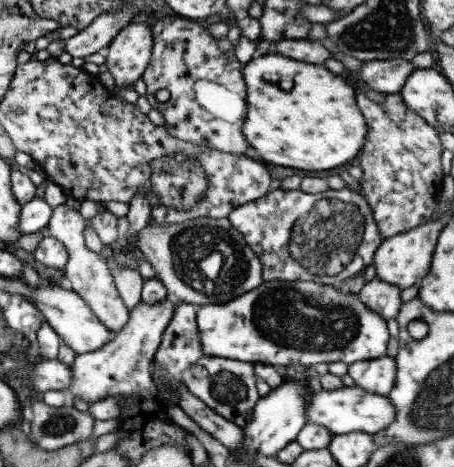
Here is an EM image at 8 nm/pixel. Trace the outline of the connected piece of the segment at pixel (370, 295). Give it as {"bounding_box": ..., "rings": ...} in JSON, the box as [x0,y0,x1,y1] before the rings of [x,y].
{"bounding_box":[358,277,402,320],"rings":[[[375,277],[358,292],[359,300],[383,320],[395,320],[402,306],[401,289]]]}

